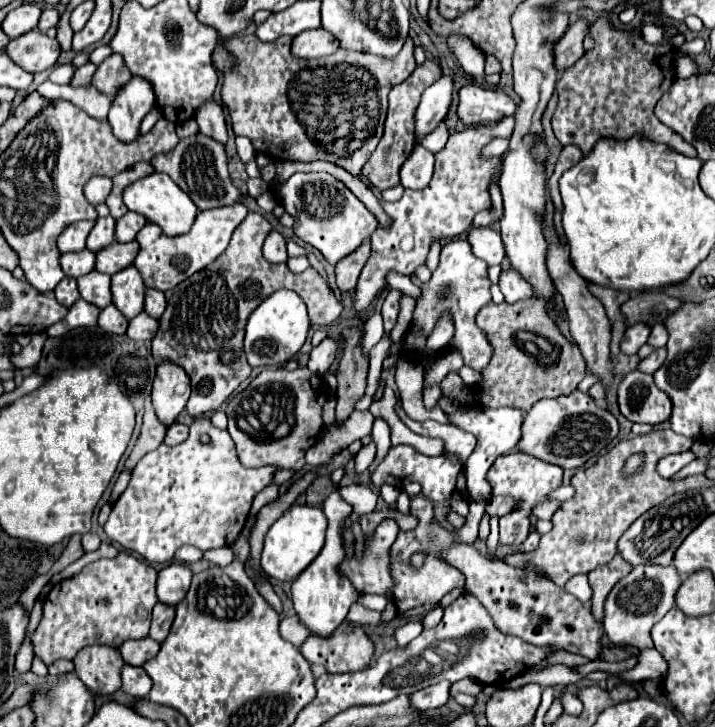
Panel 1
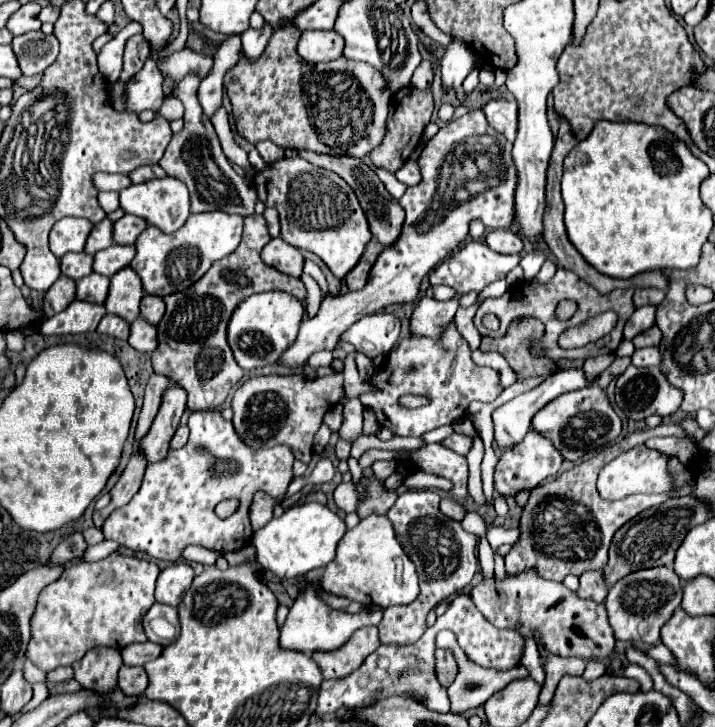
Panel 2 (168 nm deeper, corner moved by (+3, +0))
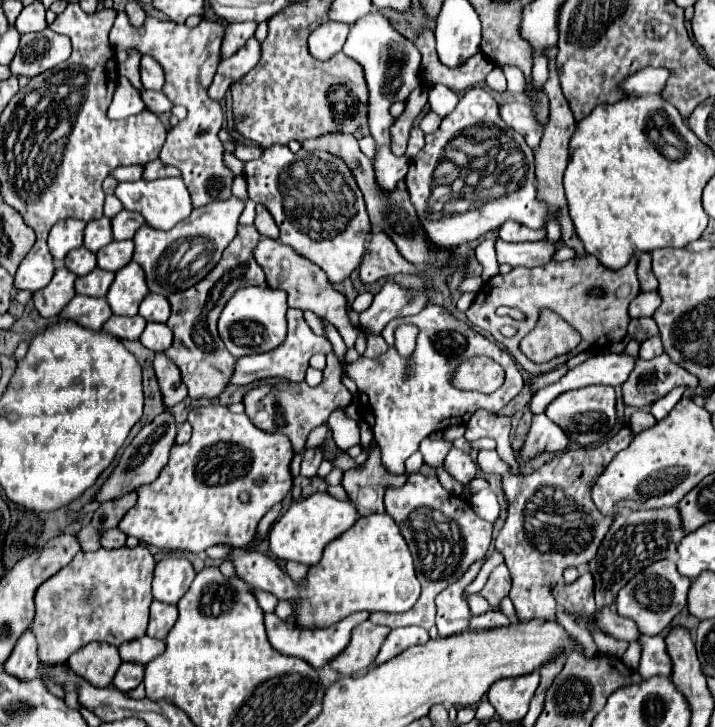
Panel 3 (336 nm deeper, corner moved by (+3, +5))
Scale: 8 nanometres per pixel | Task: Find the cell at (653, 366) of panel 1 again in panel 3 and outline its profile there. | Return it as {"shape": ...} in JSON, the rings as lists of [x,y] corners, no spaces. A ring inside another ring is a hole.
{"shape":[[[658,335],[652,337],[652,339],[642,341],[642,345],[640,345],[640,359],[654,359],[658,355],[662,355],[662,341],[660,341]]]}

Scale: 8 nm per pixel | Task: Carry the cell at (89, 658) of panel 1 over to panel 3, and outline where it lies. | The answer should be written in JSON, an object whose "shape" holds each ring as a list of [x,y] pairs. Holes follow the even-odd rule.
{"shape":[[[88,643],[68,659],[68,667],[94,687],[108,687],[120,667],[118,647],[108,643]]]}

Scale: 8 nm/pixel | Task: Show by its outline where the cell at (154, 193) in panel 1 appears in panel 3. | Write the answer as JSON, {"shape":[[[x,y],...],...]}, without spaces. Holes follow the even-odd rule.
{"shape":[[[170,177],[170,179],[156,179],[156,181],[132,181],[132,183],[118,183],[116,187],[116,197],[122,201],[124,209],[140,213],[148,225],[156,229],[172,229],[176,223],[184,221],[192,213],[192,203],[190,203],[190,193],[180,177]]]}

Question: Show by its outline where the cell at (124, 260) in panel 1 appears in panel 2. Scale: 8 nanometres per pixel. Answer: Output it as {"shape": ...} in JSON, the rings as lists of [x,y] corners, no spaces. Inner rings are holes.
{"shape":[[[112,244],[106,250],[100,250],[94,254],[94,272],[102,276],[114,276],[118,270],[128,266],[136,254],[134,246],[120,246]]]}

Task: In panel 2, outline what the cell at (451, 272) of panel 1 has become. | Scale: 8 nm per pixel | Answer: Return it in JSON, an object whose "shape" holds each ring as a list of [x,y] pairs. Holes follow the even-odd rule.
{"shape":[[[468,242],[464,244],[460,250],[456,250],[450,258],[446,258],[444,262],[440,262],[432,272],[430,272],[430,284],[446,284],[452,286],[456,292],[460,294],[468,294],[468,292],[480,292],[486,284],[494,282],[494,280],[502,280],[506,278],[506,274],[516,268],[520,264],[520,254],[516,256],[504,256],[498,252],[492,252],[484,242]]]}

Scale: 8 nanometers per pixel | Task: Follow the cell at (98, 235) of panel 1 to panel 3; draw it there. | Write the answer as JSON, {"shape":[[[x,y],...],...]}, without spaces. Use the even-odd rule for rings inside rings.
{"shape":[[[100,217],[96,221],[90,221],[84,231],[84,247],[96,253],[100,247],[106,247],[112,243],[112,229],[110,229],[110,219]]]}

